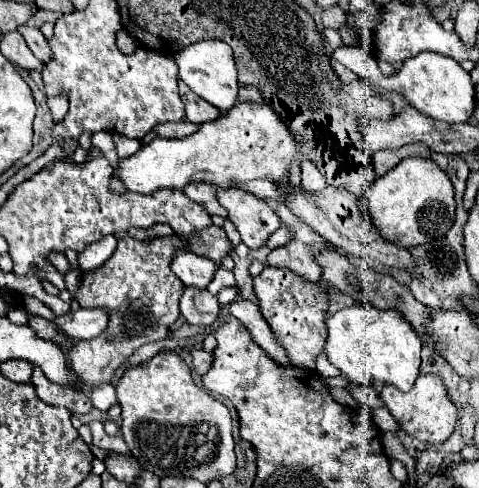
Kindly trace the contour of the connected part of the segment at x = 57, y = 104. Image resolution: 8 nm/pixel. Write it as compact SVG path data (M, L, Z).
M60 93L60 95L56 95L56 97L50 97L50 99L48 99L48 107L50 107L50 111L52 111L52 117L54 117L56 121L62 121L64 115L68 113L68 95L66 95L66 93Z

